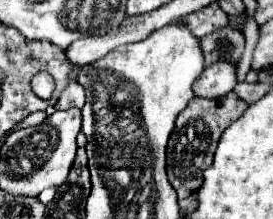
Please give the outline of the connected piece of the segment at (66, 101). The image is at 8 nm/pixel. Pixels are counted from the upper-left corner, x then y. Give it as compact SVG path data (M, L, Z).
M69 82L67 88L61 92L55 110L69 110L69 108L81 108L85 104L85 90L77 82Z

